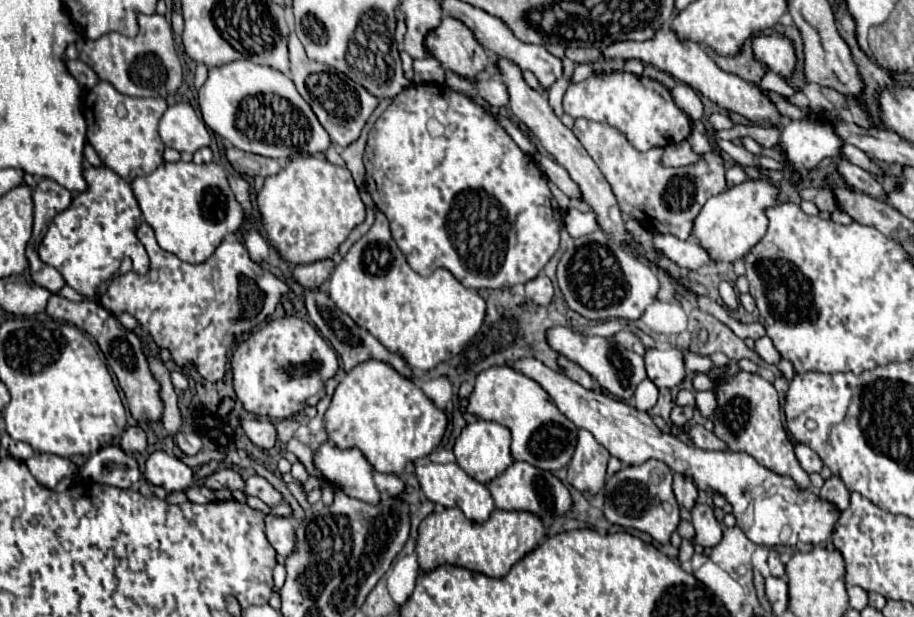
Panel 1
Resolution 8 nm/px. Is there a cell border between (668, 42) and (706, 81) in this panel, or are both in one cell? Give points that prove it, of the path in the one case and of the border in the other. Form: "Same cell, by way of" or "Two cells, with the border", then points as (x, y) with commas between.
Same cell, by way of (708, 76)

